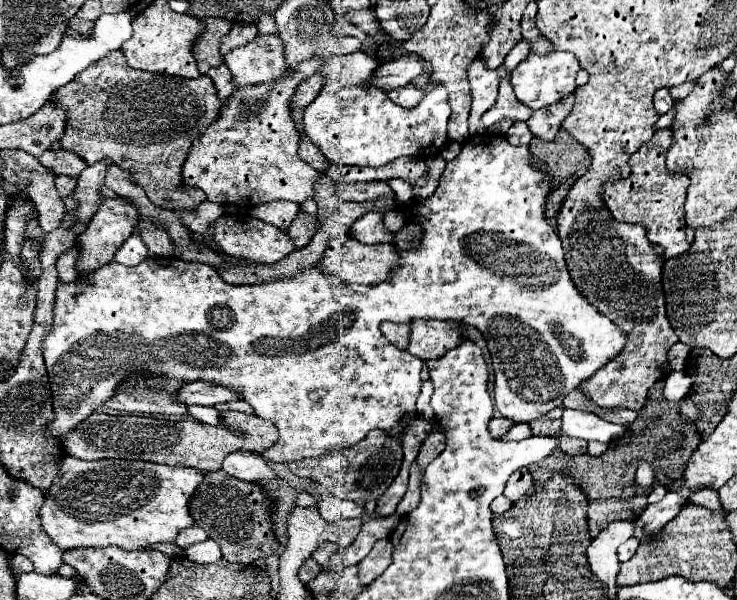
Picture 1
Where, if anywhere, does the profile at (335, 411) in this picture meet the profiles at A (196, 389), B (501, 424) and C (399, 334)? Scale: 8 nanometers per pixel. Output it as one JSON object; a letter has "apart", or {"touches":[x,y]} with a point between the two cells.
{"A":{"touches":[216,384]},"B":{"touches":[508,419]},"C":{"touches":[385,336]}}

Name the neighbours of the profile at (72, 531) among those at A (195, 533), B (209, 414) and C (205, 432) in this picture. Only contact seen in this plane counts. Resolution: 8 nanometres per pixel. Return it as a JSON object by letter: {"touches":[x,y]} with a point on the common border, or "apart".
{"A":{"touches":[180,529]},"B":"apart","C":{"touches":[137,459]}}

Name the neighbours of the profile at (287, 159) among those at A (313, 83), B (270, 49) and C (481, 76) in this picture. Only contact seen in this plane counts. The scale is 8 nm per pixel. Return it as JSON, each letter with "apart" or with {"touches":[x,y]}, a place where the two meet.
{"A":{"touches":[298,85]},"B":{"touches":[263,82]},"C":"apart"}

